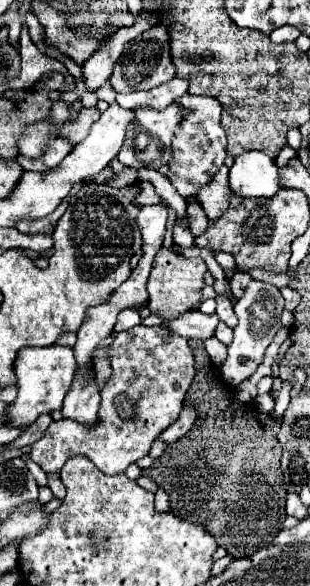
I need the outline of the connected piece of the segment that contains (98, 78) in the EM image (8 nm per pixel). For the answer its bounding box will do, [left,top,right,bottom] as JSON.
[84,18,154,90]

